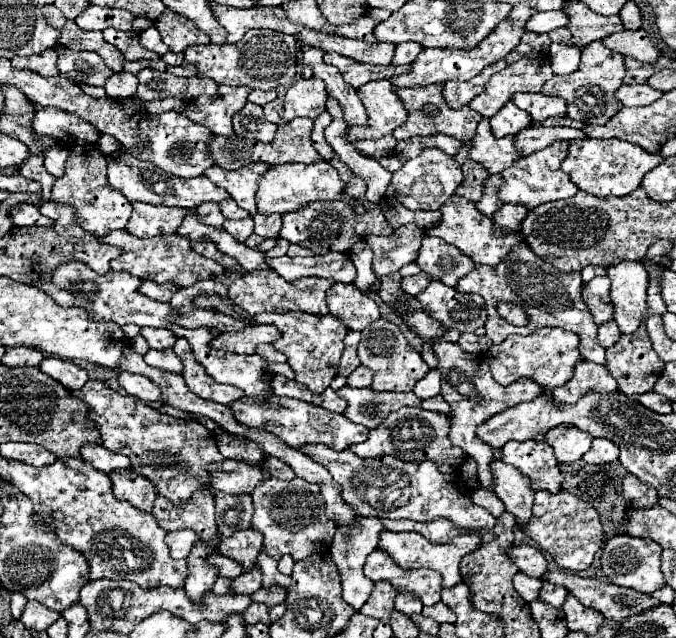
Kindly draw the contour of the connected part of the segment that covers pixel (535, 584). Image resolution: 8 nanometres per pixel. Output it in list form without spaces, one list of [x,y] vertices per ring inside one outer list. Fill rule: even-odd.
[[[517,572],[513,578],[513,586],[525,602],[531,602],[531,600],[539,598],[539,588],[543,586],[543,580],[541,578],[529,578],[529,576],[523,576],[521,572]]]

